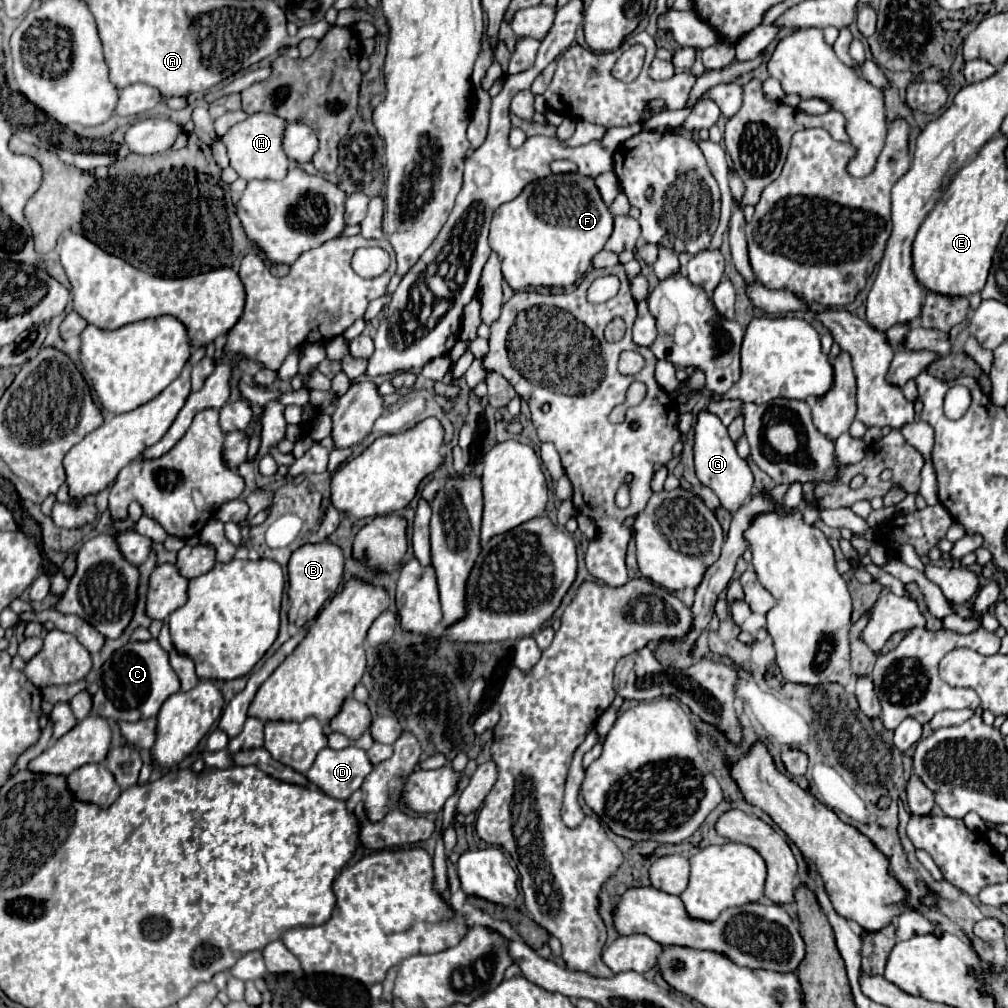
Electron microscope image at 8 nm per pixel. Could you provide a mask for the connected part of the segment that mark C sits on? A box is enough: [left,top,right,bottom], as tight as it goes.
[93,640,181,722]

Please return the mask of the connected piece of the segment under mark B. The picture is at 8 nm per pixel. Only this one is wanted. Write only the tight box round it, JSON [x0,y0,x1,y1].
[289,542,343,628]

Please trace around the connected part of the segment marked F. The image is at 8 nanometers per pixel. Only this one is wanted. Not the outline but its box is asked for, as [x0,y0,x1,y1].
[489,174,613,292]

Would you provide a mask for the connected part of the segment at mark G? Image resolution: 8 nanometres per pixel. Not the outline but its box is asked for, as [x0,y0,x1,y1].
[693,410,753,512]

